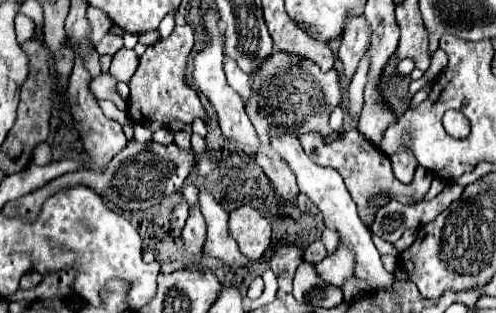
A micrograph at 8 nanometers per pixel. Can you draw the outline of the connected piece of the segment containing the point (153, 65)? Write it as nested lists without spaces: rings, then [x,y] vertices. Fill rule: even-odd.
[[[190,25],[174,27],[168,39],[162,39],[162,43],[158,41],[156,45],[148,46],[146,52],[140,57],[138,71],[128,81],[130,85],[128,115],[134,123],[144,125],[154,133],[162,127],[168,127],[170,121],[192,123],[196,117],[206,121],[206,113],[198,99],[198,93],[186,83],[186,63],[188,63],[188,55],[192,47],[194,47],[194,31]],[[142,57],[144,57],[144,63],[142,63]]]

